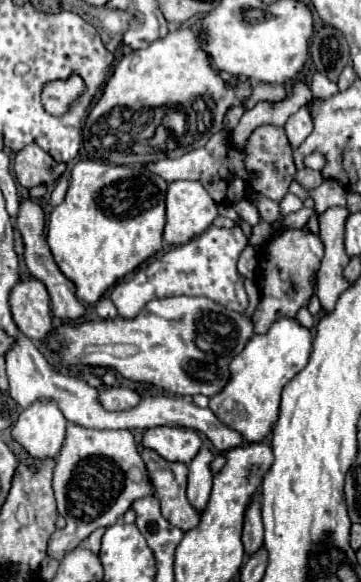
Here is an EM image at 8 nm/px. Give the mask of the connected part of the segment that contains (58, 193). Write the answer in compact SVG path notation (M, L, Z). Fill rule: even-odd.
M61 177L61 179L59 179L59 185L57 185L57 187L53 189L53 193L51 193L51 205L53 205L53 207L63 201L65 191L67 191L67 177Z

